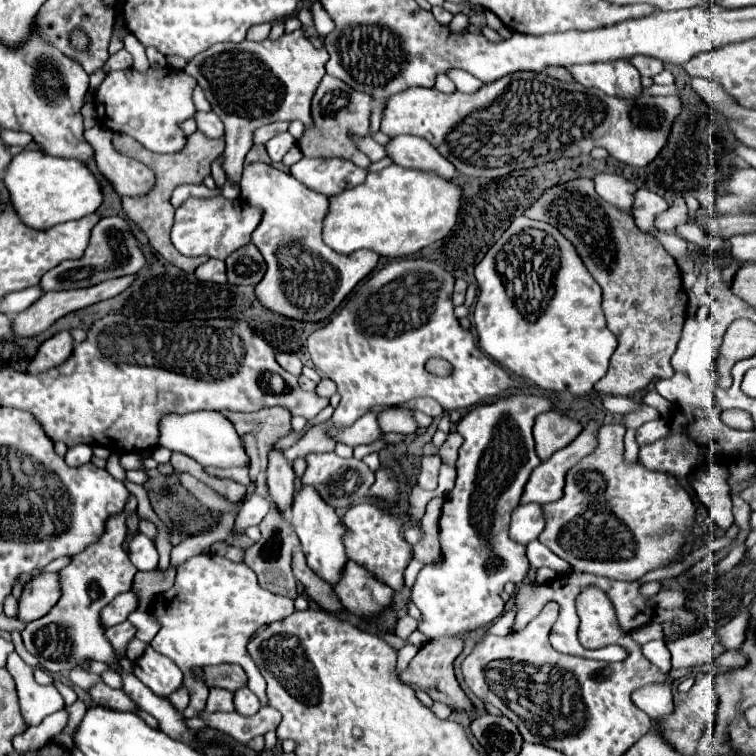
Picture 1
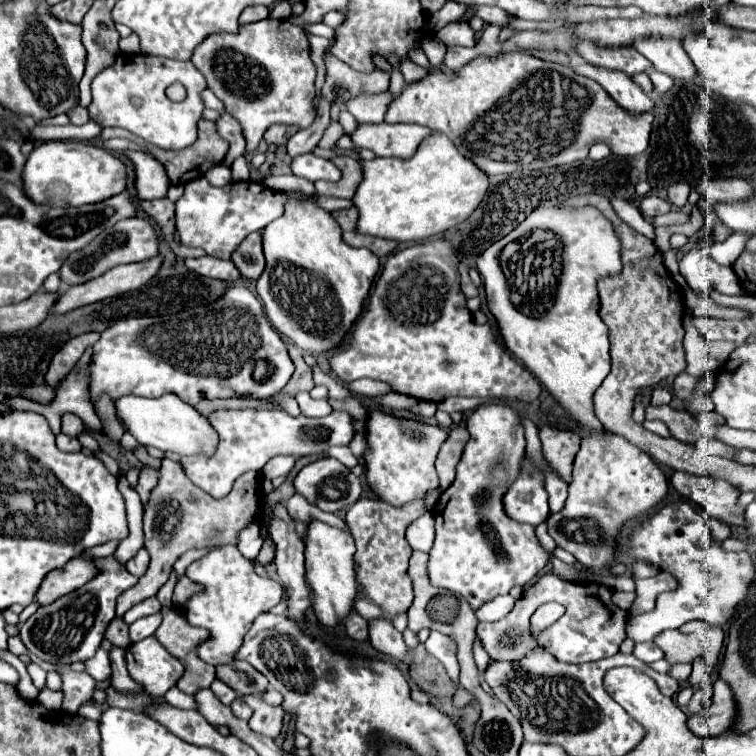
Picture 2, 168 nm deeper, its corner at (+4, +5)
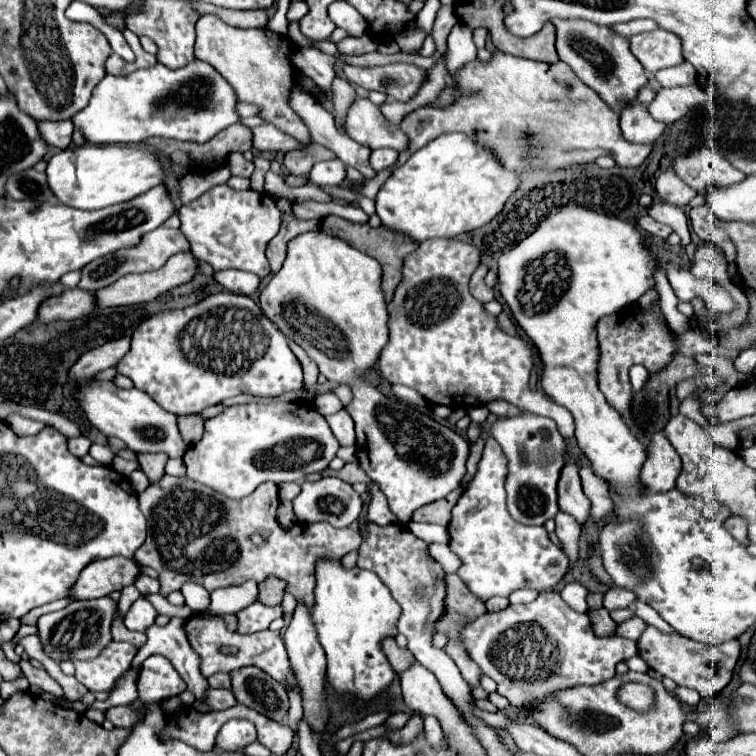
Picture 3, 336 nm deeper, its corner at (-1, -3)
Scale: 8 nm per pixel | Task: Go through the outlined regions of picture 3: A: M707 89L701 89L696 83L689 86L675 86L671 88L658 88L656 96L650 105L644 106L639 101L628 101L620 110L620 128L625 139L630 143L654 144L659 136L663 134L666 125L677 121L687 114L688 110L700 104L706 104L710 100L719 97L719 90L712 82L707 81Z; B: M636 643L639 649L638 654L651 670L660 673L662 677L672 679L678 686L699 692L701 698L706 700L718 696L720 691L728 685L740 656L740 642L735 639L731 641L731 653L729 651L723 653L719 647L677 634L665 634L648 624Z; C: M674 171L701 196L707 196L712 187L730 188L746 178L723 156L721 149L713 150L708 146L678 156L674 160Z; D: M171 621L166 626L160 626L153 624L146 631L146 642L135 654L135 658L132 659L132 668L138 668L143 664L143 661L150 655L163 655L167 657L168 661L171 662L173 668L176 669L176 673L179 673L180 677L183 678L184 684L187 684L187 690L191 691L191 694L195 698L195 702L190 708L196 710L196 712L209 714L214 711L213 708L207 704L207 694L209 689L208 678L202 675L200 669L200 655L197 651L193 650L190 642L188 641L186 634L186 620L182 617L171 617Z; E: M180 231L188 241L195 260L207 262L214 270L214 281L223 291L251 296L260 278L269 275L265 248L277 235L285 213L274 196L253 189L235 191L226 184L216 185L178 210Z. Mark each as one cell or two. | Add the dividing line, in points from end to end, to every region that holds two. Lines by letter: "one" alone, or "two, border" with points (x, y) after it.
A: two, border (646, 106), (645, 108), (655, 118), (666, 124)
B: one
C: one
D: one
E: two, border (214, 272), (225, 268), (237, 268), (254, 272), (260, 277)

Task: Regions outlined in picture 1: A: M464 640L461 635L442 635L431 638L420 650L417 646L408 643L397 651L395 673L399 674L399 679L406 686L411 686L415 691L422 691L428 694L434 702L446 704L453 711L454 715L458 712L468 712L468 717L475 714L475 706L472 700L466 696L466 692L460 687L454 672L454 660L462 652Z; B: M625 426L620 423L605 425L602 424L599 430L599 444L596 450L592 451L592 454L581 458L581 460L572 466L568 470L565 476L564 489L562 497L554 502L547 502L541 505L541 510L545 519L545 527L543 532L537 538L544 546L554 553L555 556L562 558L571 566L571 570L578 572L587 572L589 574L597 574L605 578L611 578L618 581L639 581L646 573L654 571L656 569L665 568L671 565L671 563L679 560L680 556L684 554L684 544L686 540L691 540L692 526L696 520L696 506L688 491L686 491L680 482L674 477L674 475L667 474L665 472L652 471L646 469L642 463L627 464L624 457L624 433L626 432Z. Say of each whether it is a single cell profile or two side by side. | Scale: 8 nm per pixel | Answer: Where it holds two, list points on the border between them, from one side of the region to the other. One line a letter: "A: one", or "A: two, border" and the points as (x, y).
A: two, border (418, 649), (409, 662), (399, 674)
B: one

